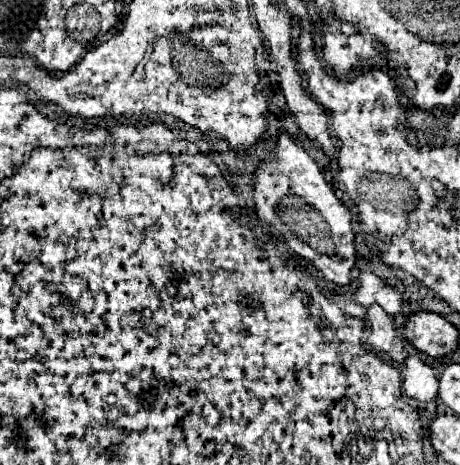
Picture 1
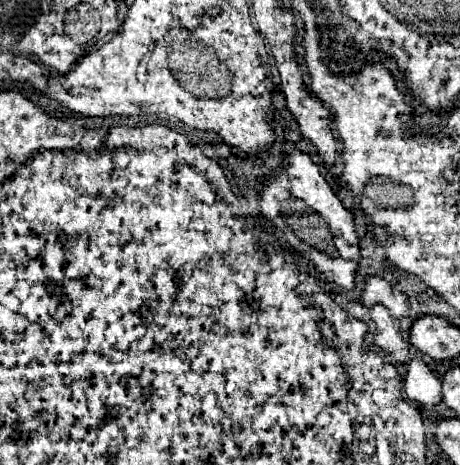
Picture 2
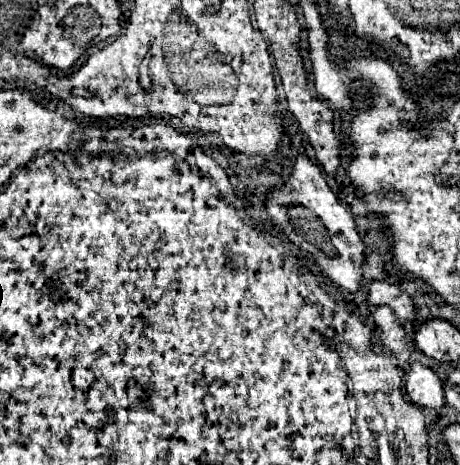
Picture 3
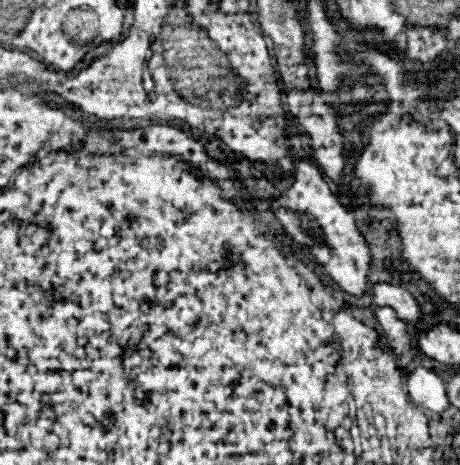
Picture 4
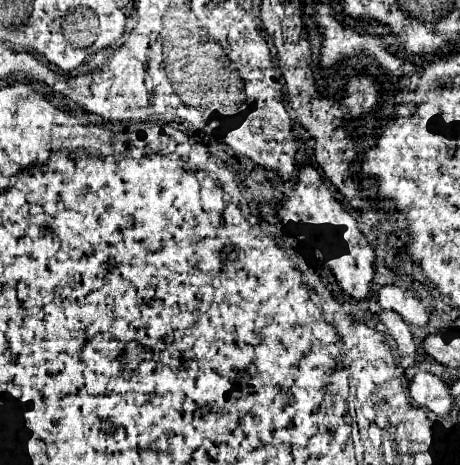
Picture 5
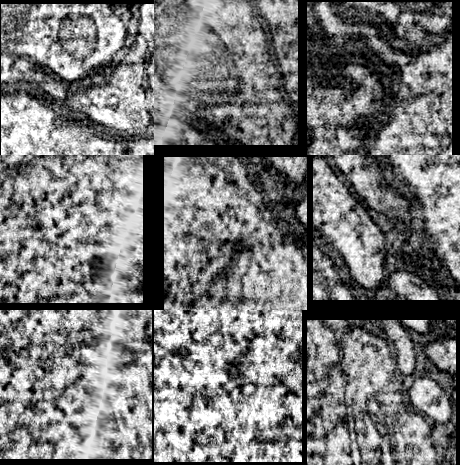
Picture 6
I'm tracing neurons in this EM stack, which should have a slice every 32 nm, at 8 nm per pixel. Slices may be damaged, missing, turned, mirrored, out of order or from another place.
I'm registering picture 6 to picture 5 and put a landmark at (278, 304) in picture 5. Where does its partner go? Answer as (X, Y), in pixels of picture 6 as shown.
(290, 300)

